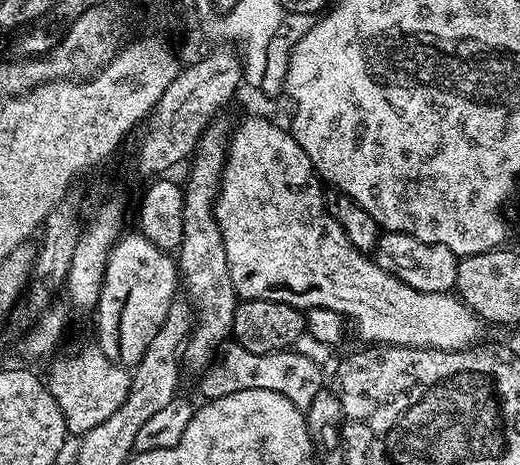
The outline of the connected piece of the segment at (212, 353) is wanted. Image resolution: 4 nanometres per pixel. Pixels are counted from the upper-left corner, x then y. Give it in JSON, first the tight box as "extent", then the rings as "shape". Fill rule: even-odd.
{"extent":[177,117,237,373],"shape":[[[216,117],[211,120],[211,123],[203,130],[203,136],[199,138],[199,144],[195,146],[195,153],[189,160],[189,166],[191,166],[191,168],[187,171],[187,183],[185,182],[185,186],[183,187],[183,240],[177,252],[177,271],[181,276],[182,290],[183,287],[187,290],[187,292],[185,292],[186,298],[189,300],[191,306],[195,308],[195,327],[191,330],[191,336],[183,350],[183,367],[186,368],[186,370],[195,371],[194,373],[202,373],[207,370],[208,365],[214,361],[216,355],[218,355],[219,348],[223,346],[225,340],[231,335],[231,326],[233,325],[233,317],[235,316],[235,308],[237,306],[235,286],[229,277],[229,265],[225,257],[225,245],[221,241],[221,233],[219,232],[217,221],[215,220],[215,197],[219,192],[219,178],[223,175],[223,166],[227,160],[227,144],[232,130],[232,124],[227,124],[226,121],[223,120],[223,117]]]}

